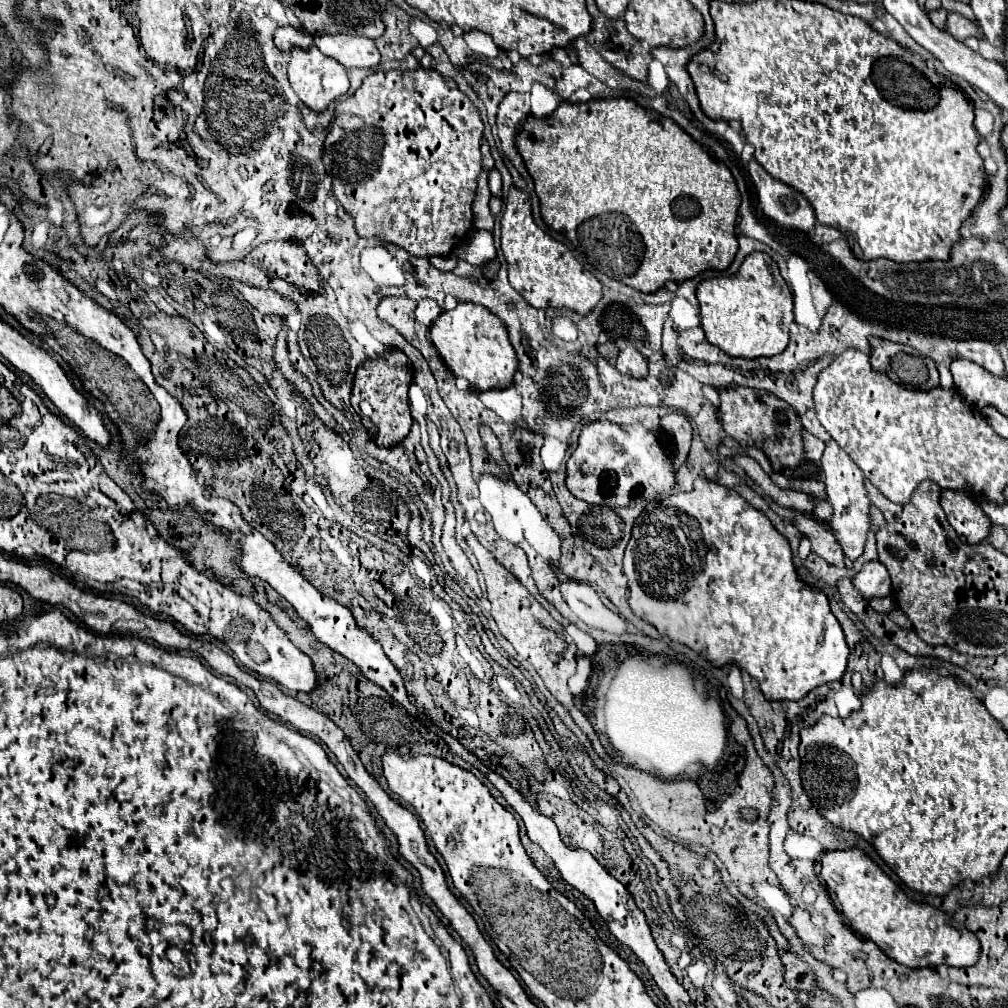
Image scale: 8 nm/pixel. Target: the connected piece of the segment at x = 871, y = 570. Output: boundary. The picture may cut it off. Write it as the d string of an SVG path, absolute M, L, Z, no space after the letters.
M880 560L866 562L862 570L854 576L854 586L864 594L866 600L888 596L892 592L888 570Z

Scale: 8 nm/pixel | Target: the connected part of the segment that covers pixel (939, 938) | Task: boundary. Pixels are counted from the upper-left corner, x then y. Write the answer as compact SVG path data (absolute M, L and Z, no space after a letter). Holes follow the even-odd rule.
M850 848L850 850L832 850L824 854L824 862L822 862L822 870L820 876L822 880L826 880L828 890L834 890L838 902L840 902L840 910L846 916L846 920L850 920L850 928L854 932L858 932L864 938L874 940L888 958L896 960L898 964L904 964L908 968L936 968L940 964L946 966L972 966L978 960L980 954L980 944L978 938L974 936L974 932L956 926L940 908L934 908L930 904L920 904L912 898L906 898L906 894L880 870L880 866L870 860L870 856L866 856L862 850ZM930 918L936 918L936 926L932 928L928 924Z

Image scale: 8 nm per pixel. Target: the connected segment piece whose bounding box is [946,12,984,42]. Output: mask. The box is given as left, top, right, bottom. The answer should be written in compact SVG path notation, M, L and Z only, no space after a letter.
M956 12L948 14L946 30L948 30L948 32L950 32L950 34L956 38L956 40L960 40L960 42L964 42L964 40L966 40L966 38L970 38L970 36L976 36L976 38L984 38L976 22L972 22L972 20L964 18L962 14L956 14Z

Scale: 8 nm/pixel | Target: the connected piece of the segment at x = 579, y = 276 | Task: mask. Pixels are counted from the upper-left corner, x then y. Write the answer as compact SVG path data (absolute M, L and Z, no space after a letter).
M516 186L510 188L506 208L500 220L502 252L508 262L508 282L532 304L540 308L568 308L578 314L588 314L602 298L604 286L588 272L574 254L548 232L536 226L530 212L530 196Z

